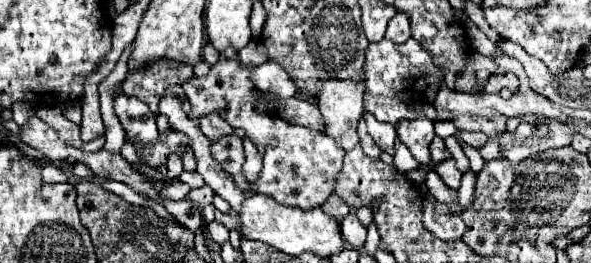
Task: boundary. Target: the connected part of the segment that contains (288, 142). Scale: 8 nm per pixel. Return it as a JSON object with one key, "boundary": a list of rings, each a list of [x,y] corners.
{"boundary":[[[231,47],[225,49],[207,77],[191,77],[187,83],[183,83],[185,95],[191,103],[189,117],[197,121],[201,115],[219,111],[231,127],[241,127],[253,143],[261,143],[265,147],[263,171],[259,181],[255,181],[257,193],[271,195],[281,205],[295,205],[305,211],[321,205],[333,193],[333,179],[341,171],[345,151],[321,131],[285,123],[275,113],[257,113],[255,103],[259,97],[249,81],[249,73],[251,67],[243,67],[239,63],[237,51]]]}

